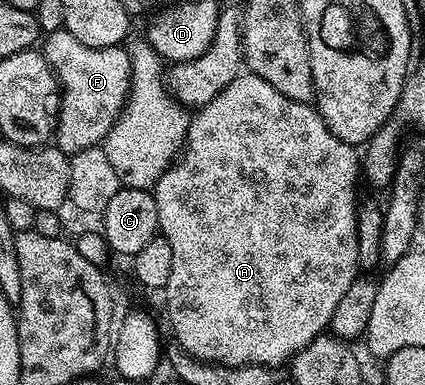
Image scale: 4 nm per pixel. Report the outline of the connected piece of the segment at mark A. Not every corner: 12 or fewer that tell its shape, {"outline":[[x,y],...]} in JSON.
{"outline":[[242,72],[157,180],[181,351],[287,363],[358,277],[361,155]]}

